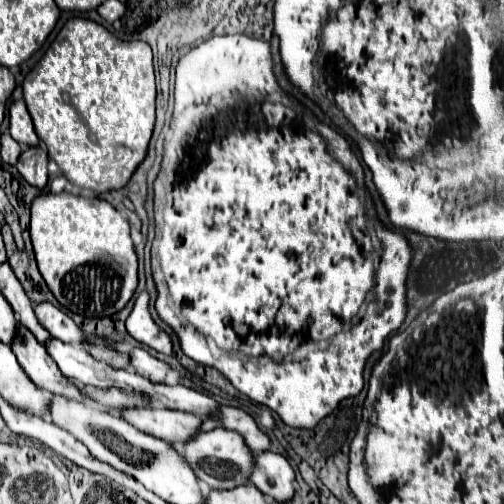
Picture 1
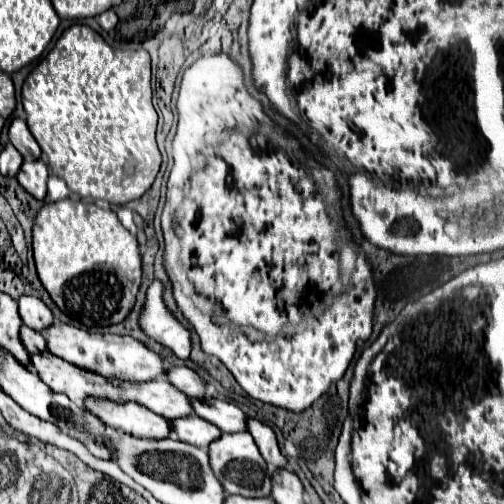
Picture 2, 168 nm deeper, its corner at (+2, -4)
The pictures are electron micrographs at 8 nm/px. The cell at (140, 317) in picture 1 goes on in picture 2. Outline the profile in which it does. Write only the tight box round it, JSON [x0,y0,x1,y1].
[140,278,192,358]

